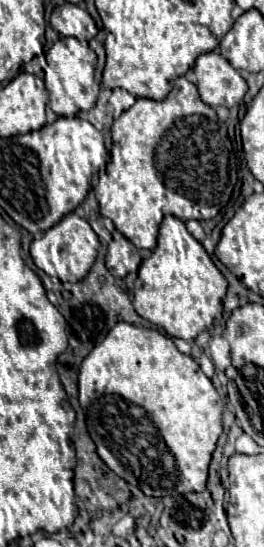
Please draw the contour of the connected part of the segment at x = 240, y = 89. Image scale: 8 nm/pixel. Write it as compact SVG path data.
M206 52L196 60L194 74L198 78L198 92L204 104L218 108L236 106L248 92L246 80L230 66L218 52Z

